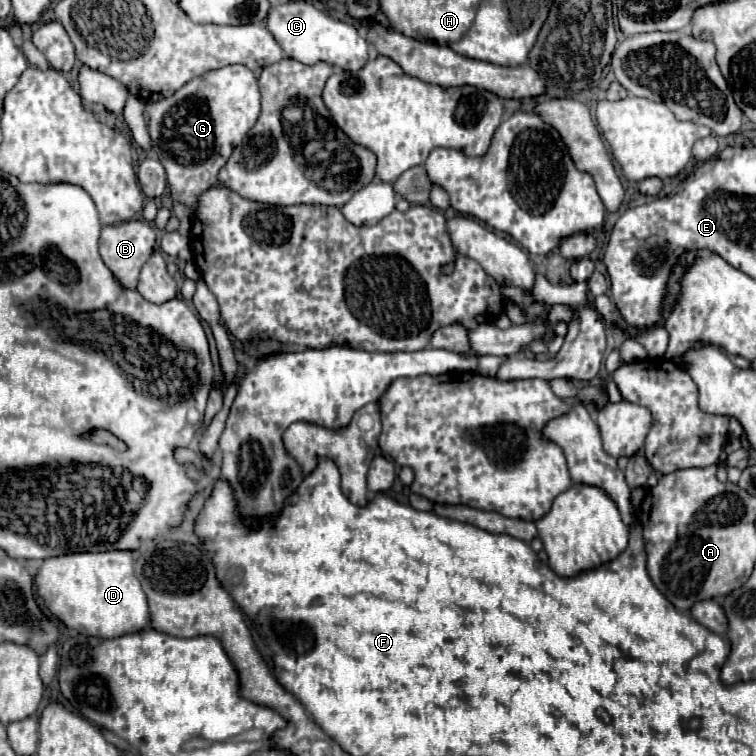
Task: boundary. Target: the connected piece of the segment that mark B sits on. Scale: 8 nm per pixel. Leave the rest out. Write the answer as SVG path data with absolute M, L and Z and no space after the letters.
M127 220L127 222L121 222L121 224L103 226L103 230L101 230L99 254L103 258L103 264L113 272L113 276L119 282L121 288L129 288L129 290L137 288L139 272L141 272L143 264L151 258L155 248L157 248L157 234L155 234L155 230L151 228L149 222Z

